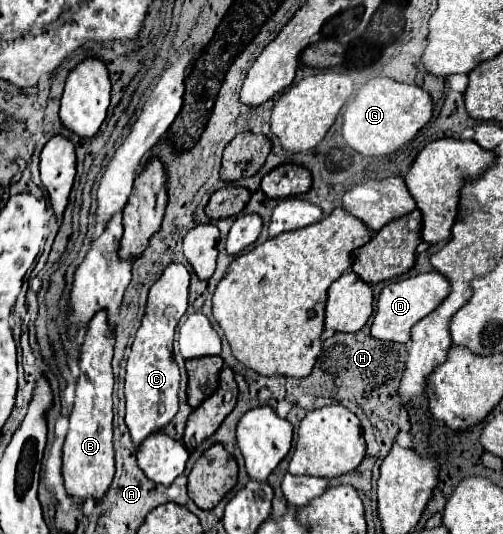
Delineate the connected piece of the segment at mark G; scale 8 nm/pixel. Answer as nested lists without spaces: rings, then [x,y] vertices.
[[[378,76],[368,80],[358,90],[354,100],[346,104],[342,136],[350,148],[364,156],[386,156],[410,142],[420,132],[420,128],[430,122],[432,112],[434,104],[424,88]]]

